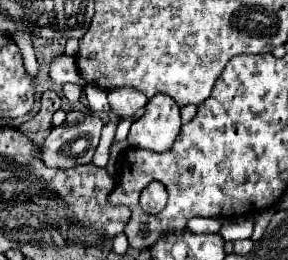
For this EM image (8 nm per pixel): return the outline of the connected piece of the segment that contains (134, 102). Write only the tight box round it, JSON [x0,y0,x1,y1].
[109,90,147,120]

